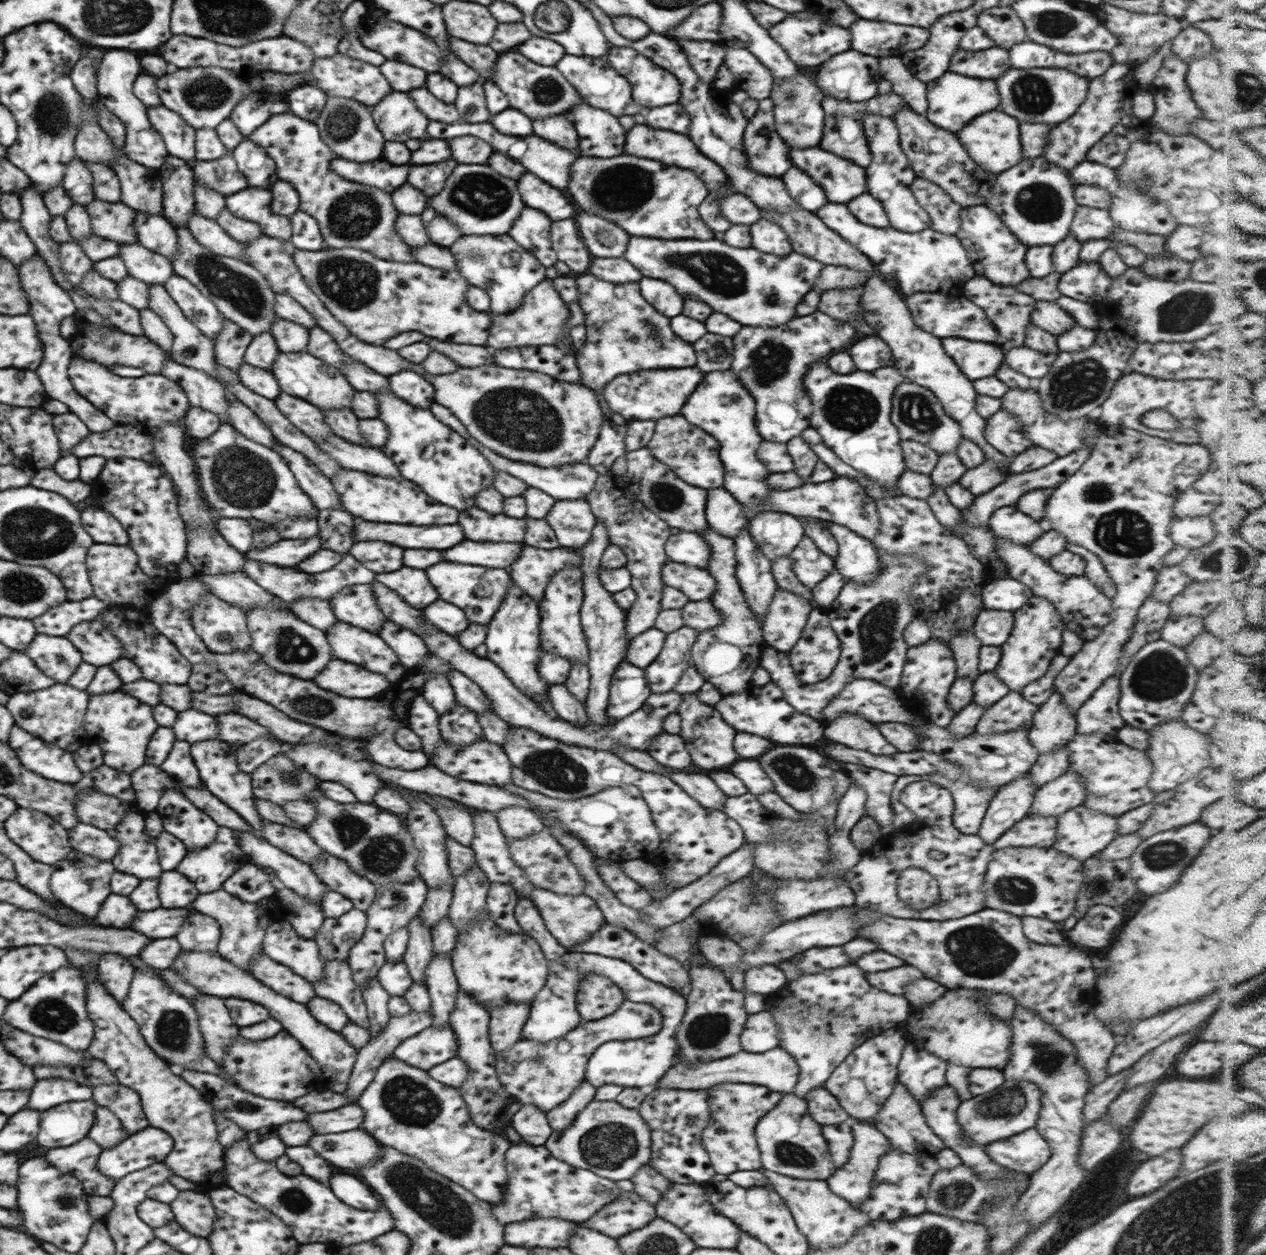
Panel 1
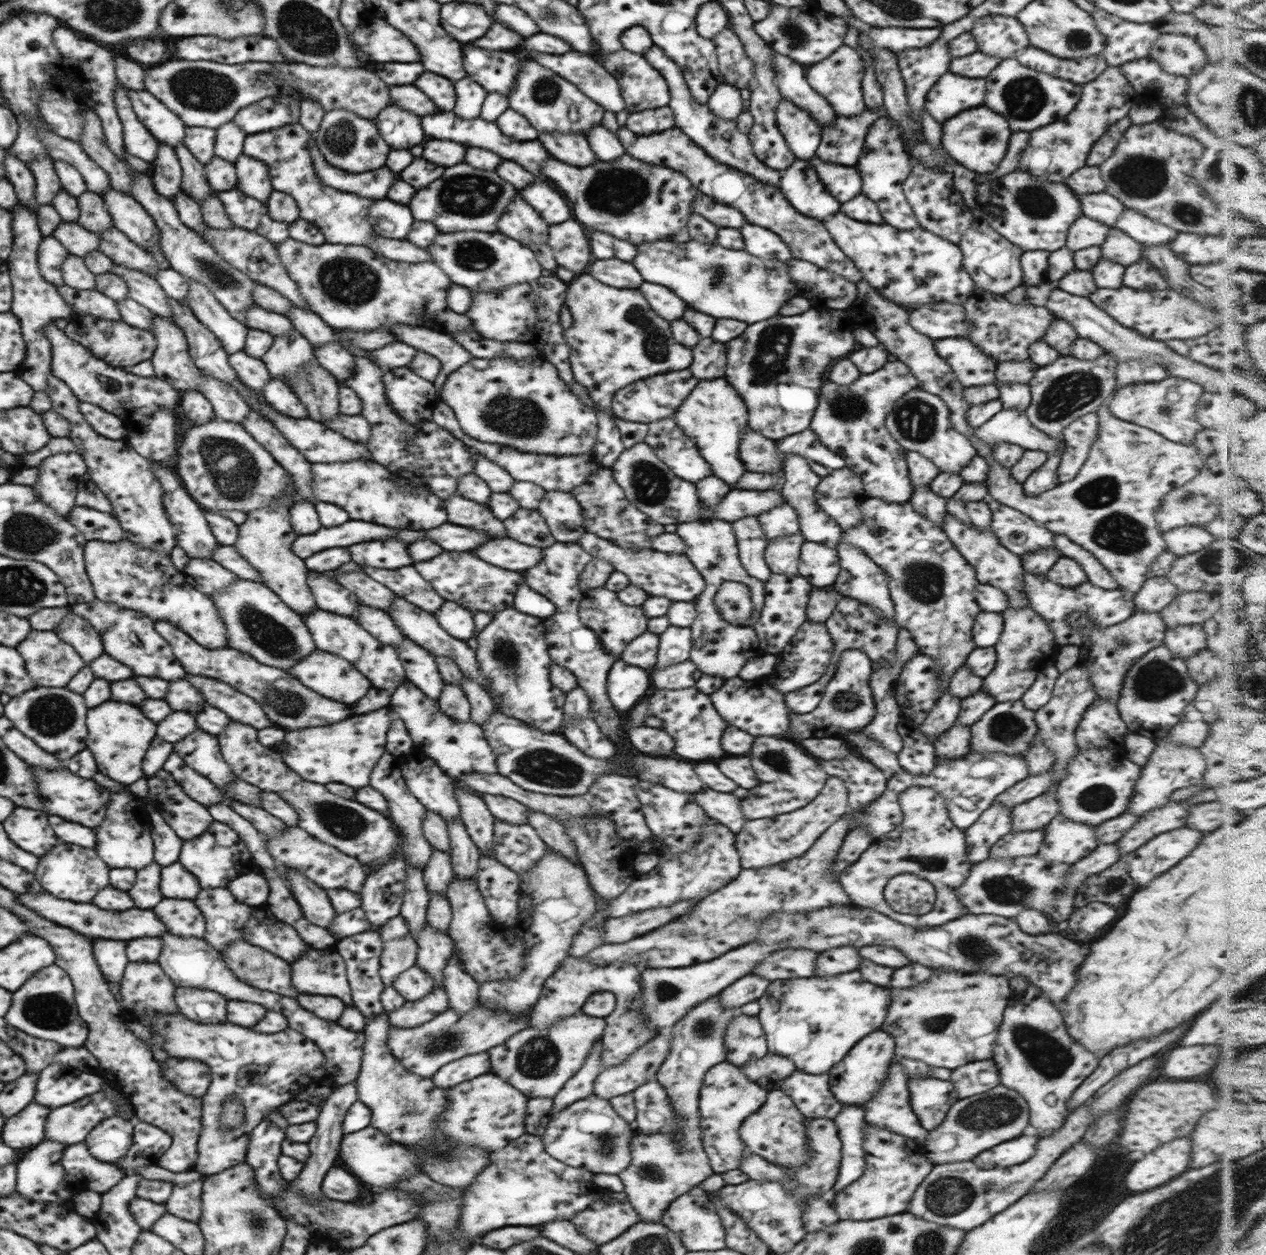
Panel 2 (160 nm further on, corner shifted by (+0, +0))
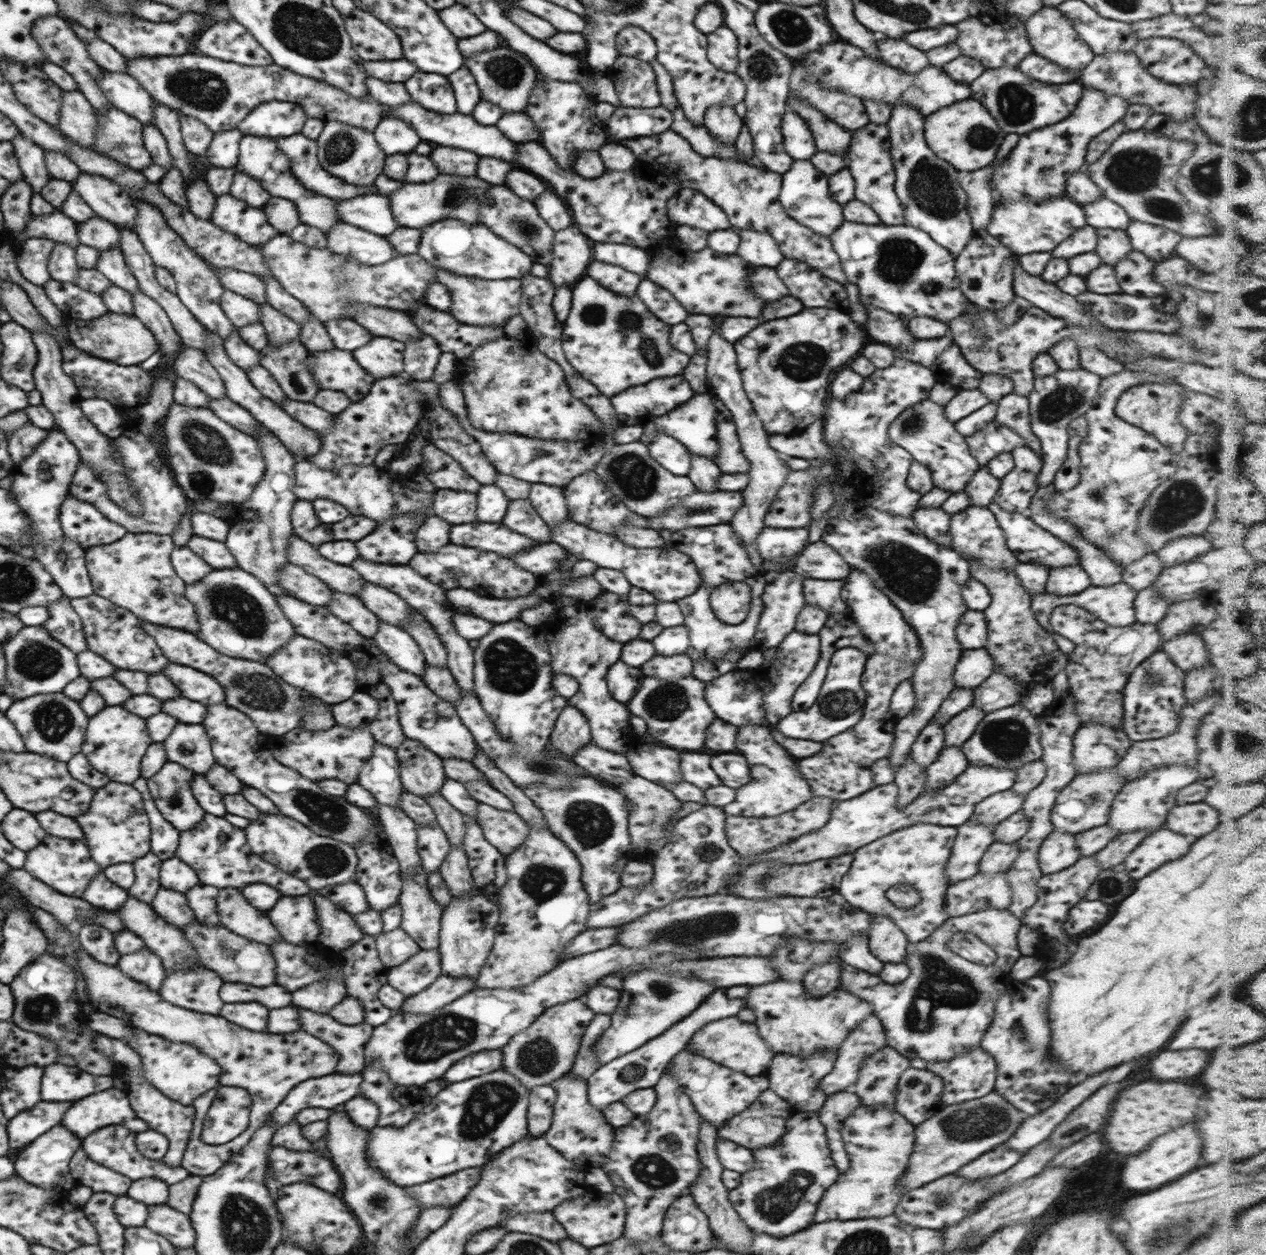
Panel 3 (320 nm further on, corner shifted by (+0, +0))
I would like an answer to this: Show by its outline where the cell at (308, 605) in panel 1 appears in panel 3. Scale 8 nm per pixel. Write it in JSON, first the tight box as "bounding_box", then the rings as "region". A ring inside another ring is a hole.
{"bounding_box":[223,425,297,595],"region":[[[263,425],[259,427],[259,433],[252,437],[256,439],[264,457],[266,470],[263,479],[254,487],[249,499],[242,504],[248,510],[248,516],[244,518],[250,524],[240,524],[240,526],[234,524],[223,543],[234,555],[238,567],[259,578],[272,594],[286,595],[277,581],[277,572],[282,565],[290,563],[287,559],[287,544],[290,535],[294,535],[291,512],[297,501],[293,491],[295,487],[293,466],[297,461],[284,443]]]}

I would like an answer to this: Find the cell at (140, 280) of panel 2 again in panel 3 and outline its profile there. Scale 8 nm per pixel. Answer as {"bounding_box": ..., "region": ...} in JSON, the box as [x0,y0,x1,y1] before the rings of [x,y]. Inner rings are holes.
{"bounding_box":[95,248,142,294],"region":[[[119,248],[102,251],[99,254],[95,268],[106,276],[114,286],[118,286],[118,288],[122,288],[130,294],[142,292],[140,291],[140,283],[130,273],[123,253]]]}

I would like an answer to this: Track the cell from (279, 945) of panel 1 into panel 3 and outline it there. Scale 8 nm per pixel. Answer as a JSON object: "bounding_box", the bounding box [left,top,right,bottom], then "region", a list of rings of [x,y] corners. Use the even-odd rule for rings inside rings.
{"bounding_box":[218,888,284,945],"region":[[[237,888],[219,889],[218,914],[221,925],[237,935],[265,945],[284,941],[269,919],[269,911],[251,906]]]}

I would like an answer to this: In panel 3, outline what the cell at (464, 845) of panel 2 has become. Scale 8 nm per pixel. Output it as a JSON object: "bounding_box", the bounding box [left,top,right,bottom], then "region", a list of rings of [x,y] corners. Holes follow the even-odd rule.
{"bounding_box":[423,793,464,848],"region":[[[440,793],[426,795],[423,799],[436,813],[437,823],[442,827],[451,846],[463,848],[464,815],[457,808],[454,808]]]}

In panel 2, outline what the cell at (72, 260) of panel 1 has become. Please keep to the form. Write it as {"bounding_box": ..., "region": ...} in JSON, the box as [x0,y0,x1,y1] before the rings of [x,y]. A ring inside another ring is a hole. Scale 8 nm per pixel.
{"bounding_box":[38,237,70,286],"region":[[[42,237],[38,247],[38,268],[46,282],[54,286],[66,286],[62,279],[61,266],[70,254],[66,247],[54,237]]]}

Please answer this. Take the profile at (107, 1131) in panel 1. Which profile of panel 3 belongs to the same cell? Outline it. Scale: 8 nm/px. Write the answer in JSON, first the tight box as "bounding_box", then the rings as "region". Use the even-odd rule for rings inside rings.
{"bounding_box":[81,1126,190,1185],"region":[[[108,1126],[108,1128],[102,1128],[102,1130],[90,1134],[84,1140],[84,1144],[81,1147],[86,1151],[90,1160],[101,1166],[106,1166],[106,1168],[113,1169],[114,1172],[118,1172],[130,1178],[132,1181],[153,1177],[171,1185],[181,1182],[190,1176],[181,1166],[178,1166],[178,1168],[170,1168],[170,1166],[166,1166],[161,1160],[150,1160],[150,1158],[146,1158],[139,1150],[136,1150],[135,1138],[124,1126]]]}

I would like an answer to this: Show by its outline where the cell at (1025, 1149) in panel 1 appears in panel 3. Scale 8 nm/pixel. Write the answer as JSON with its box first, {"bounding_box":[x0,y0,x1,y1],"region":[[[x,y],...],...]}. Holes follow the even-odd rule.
{"bounding_box":[955,1145,1022,1180],"region":[[[1000,1145],[978,1156],[977,1160],[962,1166],[955,1174],[960,1174],[970,1180],[980,1180],[1010,1169],[1020,1161],[1020,1158],[1022,1154],[1019,1152]]]}

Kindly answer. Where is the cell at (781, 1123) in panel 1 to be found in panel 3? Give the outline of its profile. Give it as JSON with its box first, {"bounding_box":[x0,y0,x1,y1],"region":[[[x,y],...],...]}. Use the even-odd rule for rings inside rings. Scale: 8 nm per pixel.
{"bounding_box":[717,1088,793,1150],"region":[[[769,1088],[762,1092],[758,1100],[744,1112],[732,1116],[724,1128],[717,1130],[717,1136],[720,1139],[731,1140],[740,1146],[756,1150],[764,1147],[773,1147],[781,1142],[781,1138],[788,1128],[788,1119],[793,1115],[793,1106],[786,1100],[777,1096]]]}

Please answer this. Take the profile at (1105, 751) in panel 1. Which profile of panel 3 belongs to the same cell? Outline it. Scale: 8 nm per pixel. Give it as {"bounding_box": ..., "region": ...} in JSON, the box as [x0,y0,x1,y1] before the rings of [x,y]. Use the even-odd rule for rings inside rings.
{"bounding_box":[1050,767,1126,834],"region":[[[1111,767],[1098,772],[1084,772],[1076,775],[1070,784],[1058,793],[1052,807],[1050,820],[1053,824],[1053,830],[1078,834],[1091,828],[1106,825],[1114,797],[1126,784],[1115,769]]]}

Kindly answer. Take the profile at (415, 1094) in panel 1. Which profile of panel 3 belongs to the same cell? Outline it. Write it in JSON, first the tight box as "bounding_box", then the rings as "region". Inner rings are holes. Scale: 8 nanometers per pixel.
{"bounding_box":[356,1064,432,1128],"region":[[[373,1064],[361,1073],[363,1081],[356,1097],[372,1100],[378,1106],[377,1126],[406,1128],[432,1102],[430,1096],[424,1096],[422,1087],[396,1084],[381,1068],[373,1068]]]}

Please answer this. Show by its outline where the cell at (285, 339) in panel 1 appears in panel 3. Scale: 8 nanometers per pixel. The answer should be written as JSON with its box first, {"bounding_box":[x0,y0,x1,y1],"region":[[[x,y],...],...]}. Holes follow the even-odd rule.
{"bounding_box":[221,291,261,328],"region":[[[225,291],[221,296],[221,307],[227,319],[238,328],[261,322],[259,320],[259,305],[245,296]]]}

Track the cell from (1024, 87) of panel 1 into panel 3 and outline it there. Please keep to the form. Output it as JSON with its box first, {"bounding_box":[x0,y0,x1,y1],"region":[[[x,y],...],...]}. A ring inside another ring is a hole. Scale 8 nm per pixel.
{"bounding_box":[970,67,1084,135],"region":[[[1017,67],[989,68],[976,82],[970,84],[971,98],[985,105],[998,126],[1010,135],[1024,135],[1056,124],[1070,116],[1082,98],[1084,86],[1080,82],[1050,84],[1034,80]]]}

